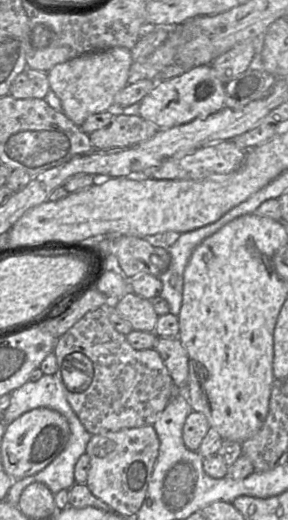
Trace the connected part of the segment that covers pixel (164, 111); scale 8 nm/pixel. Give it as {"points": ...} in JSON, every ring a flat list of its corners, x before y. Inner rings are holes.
{"points":[[201,65,183,74,159,80,153,90,140,102,139,115,158,129,169,129,196,118,206,118,225,107,225,84,219,80,211,65]]}

